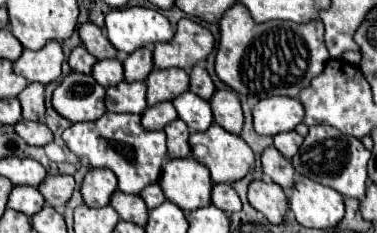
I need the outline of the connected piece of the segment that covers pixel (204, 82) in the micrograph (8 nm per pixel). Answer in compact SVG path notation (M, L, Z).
M193 66L189 76L191 76L191 92L201 96L203 100L209 100L215 92L215 86L213 86L213 80L207 74L207 70L203 66Z

